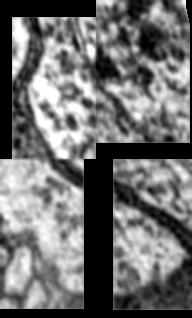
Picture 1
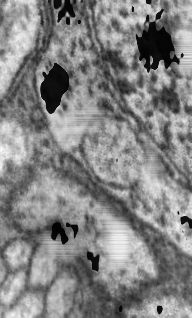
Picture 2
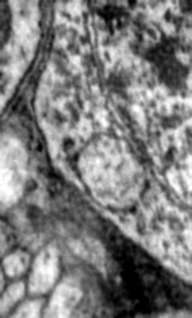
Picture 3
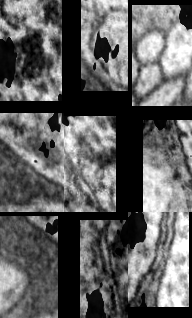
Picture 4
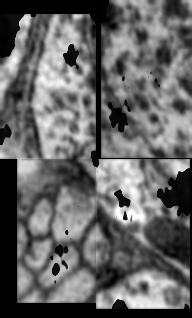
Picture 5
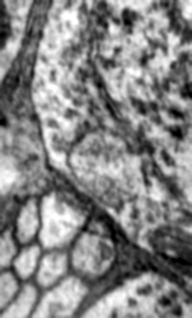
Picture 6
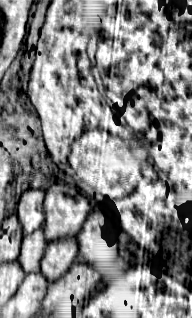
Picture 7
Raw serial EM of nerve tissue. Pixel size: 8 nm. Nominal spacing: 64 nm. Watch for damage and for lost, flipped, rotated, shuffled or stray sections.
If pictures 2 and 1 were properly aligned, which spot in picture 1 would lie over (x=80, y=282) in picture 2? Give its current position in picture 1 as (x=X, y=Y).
(x=60, y=272)

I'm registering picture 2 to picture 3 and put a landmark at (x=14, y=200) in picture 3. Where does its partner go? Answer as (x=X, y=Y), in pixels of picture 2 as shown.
(x=17, y=181)

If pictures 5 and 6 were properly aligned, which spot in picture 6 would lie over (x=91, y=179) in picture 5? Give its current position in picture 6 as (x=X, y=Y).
(x=75, y=195)

